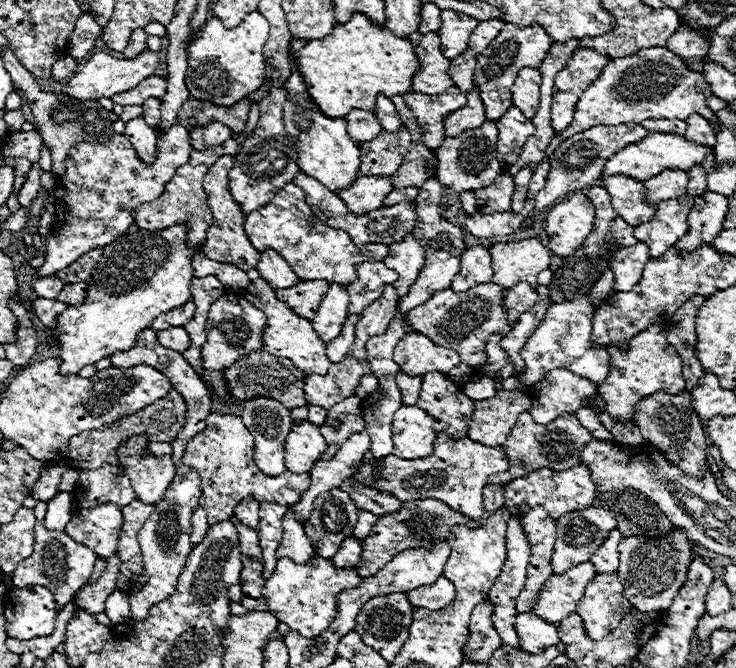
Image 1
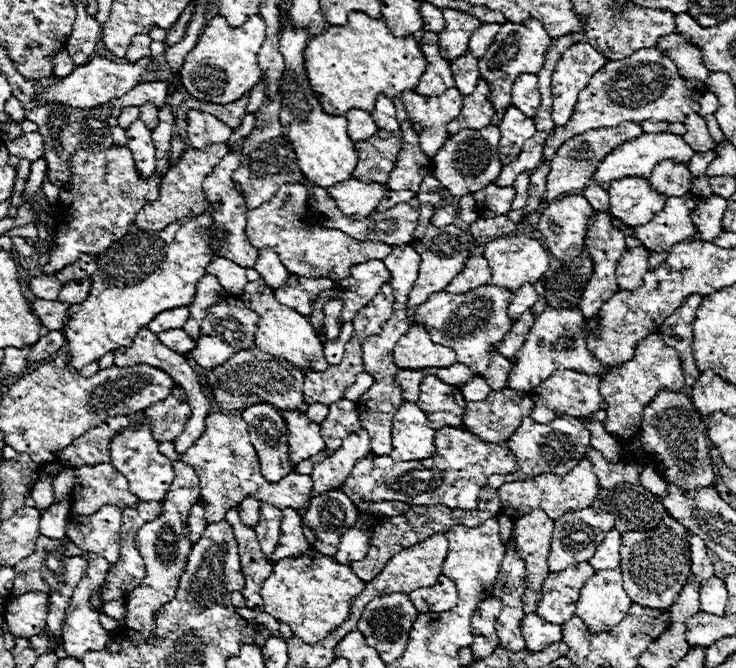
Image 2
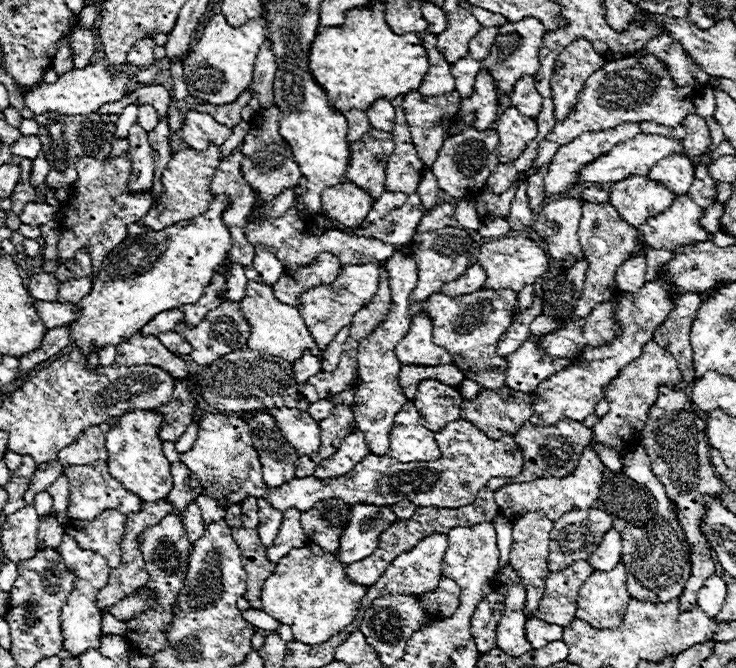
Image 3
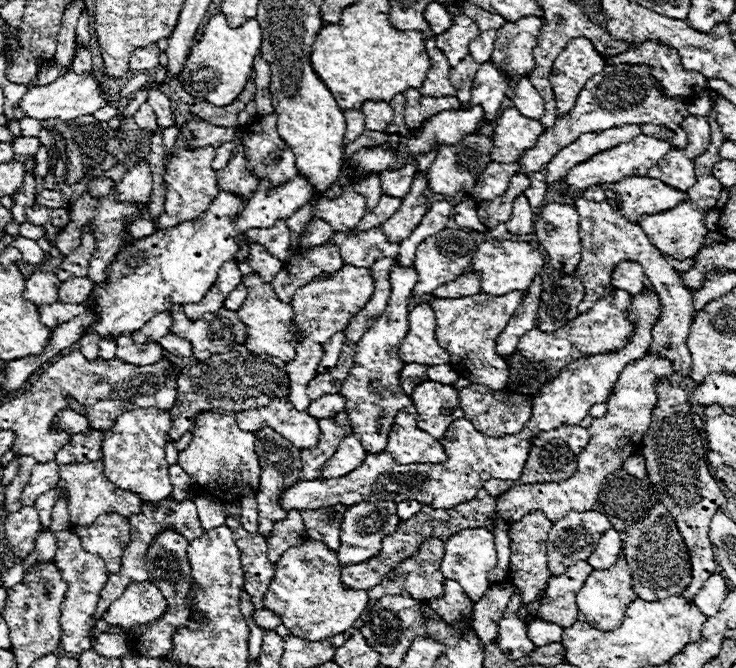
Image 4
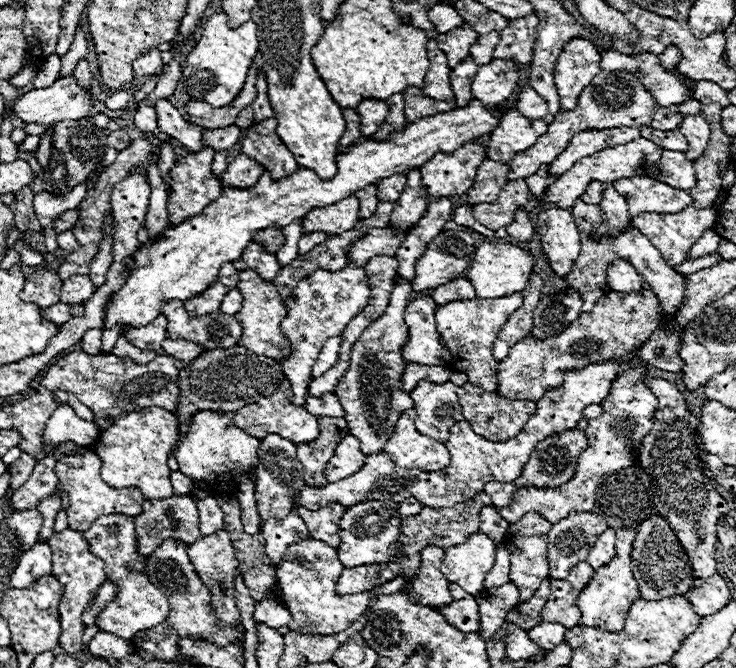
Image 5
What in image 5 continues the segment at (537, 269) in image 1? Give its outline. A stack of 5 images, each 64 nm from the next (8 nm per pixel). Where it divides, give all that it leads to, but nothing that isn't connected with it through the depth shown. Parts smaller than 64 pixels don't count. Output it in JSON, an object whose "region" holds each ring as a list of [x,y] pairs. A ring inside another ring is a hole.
{"region":[[[482,242],[470,262],[466,278],[472,280],[478,298],[500,298],[510,292],[520,292],[526,288],[530,274],[534,272],[536,258],[528,248],[520,248],[508,242]]]}

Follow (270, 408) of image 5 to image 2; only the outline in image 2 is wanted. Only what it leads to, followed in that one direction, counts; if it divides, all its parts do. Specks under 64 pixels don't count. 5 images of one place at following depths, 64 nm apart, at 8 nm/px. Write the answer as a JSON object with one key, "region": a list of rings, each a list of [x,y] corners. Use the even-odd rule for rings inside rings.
{"region":[[[286,410],[284,418],[288,422],[288,446],[290,446],[288,450],[290,450],[292,464],[298,464],[298,462],[302,462],[302,460],[306,460],[310,456],[316,456],[318,452],[322,452],[326,448],[326,442],[320,436],[320,426],[314,424],[314,422],[310,422],[306,418],[306,414],[298,414],[296,410]]]}

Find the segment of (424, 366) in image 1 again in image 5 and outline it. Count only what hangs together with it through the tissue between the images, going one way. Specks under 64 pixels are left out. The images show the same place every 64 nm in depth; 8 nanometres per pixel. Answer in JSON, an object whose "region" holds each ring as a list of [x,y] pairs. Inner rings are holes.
{"region":[[[422,296],[406,306],[404,320],[410,328],[408,342],[402,348],[402,358],[406,362],[426,364],[426,366],[448,366],[452,356],[450,350],[440,344],[440,336],[434,320],[434,300],[432,296]]]}

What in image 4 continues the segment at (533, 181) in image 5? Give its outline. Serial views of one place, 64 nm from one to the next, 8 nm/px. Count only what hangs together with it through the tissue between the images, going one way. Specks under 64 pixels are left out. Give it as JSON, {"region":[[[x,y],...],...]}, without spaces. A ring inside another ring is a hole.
{"region":[[[546,168],[530,174],[528,178],[530,178],[530,186],[528,186],[528,190],[526,190],[526,196],[528,196],[528,200],[530,200],[530,206],[532,206],[532,208],[542,206],[544,194],[546,194],[546,188],[548,188],[548,184],[546,184]]]}

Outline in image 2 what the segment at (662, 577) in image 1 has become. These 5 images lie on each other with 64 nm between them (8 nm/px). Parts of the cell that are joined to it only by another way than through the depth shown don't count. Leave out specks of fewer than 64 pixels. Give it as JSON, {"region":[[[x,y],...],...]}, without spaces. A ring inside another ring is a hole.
{"region":[[[670,516],[650,532],[624,532],[620,544],[620,568],[626,594],[634,604],[644,608],[666,608],[678,598],[690,576],[690,544],[688,532]]]}

